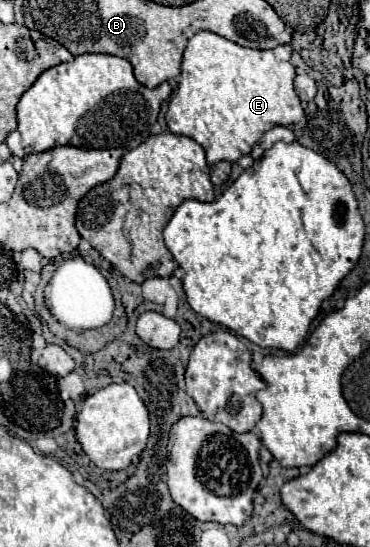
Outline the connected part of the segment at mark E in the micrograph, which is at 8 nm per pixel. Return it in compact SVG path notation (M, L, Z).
M199 31L187 41L185 47L179 87L165 113L167 127L171 133L195 139L205 149L209 165L219 161L235 163L241 155L251 153L251 147L259 143L267 129L275 125L303 129L303 125L307 125L305 111L293 89L293 79L295 67L289 61L279 61L271 49L247 49L211 31Z

